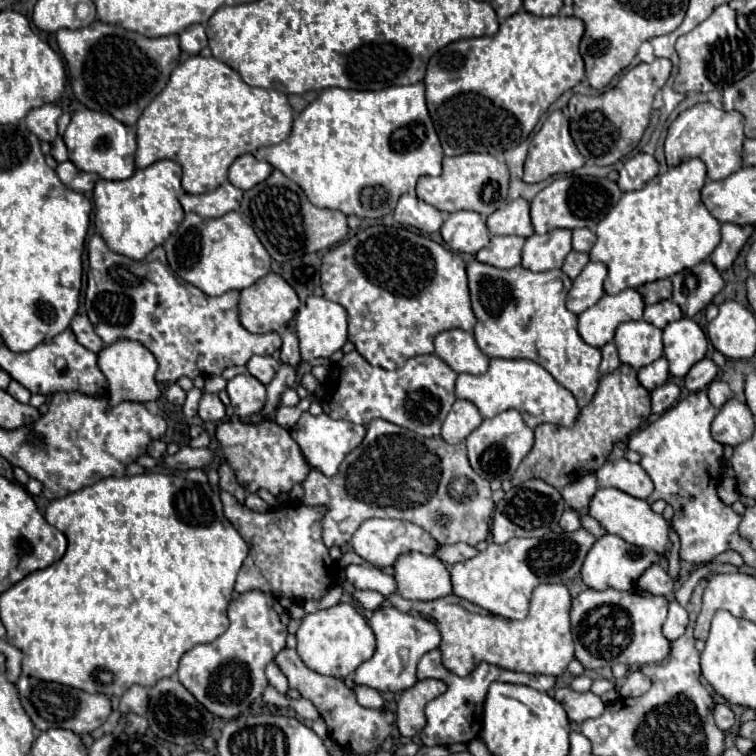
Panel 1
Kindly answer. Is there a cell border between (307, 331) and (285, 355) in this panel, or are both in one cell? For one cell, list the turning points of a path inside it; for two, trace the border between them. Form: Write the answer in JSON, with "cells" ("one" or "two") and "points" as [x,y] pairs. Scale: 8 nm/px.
{"cells":"two","points":[[293,326],[295,328],[296,335],[299,339],[299,352],[301,355],[301,363]]}

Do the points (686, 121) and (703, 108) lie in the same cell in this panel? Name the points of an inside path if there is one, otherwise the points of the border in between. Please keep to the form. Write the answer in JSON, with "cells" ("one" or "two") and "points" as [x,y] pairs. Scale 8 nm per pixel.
{"cells":"one","points":[[694,114]]}

